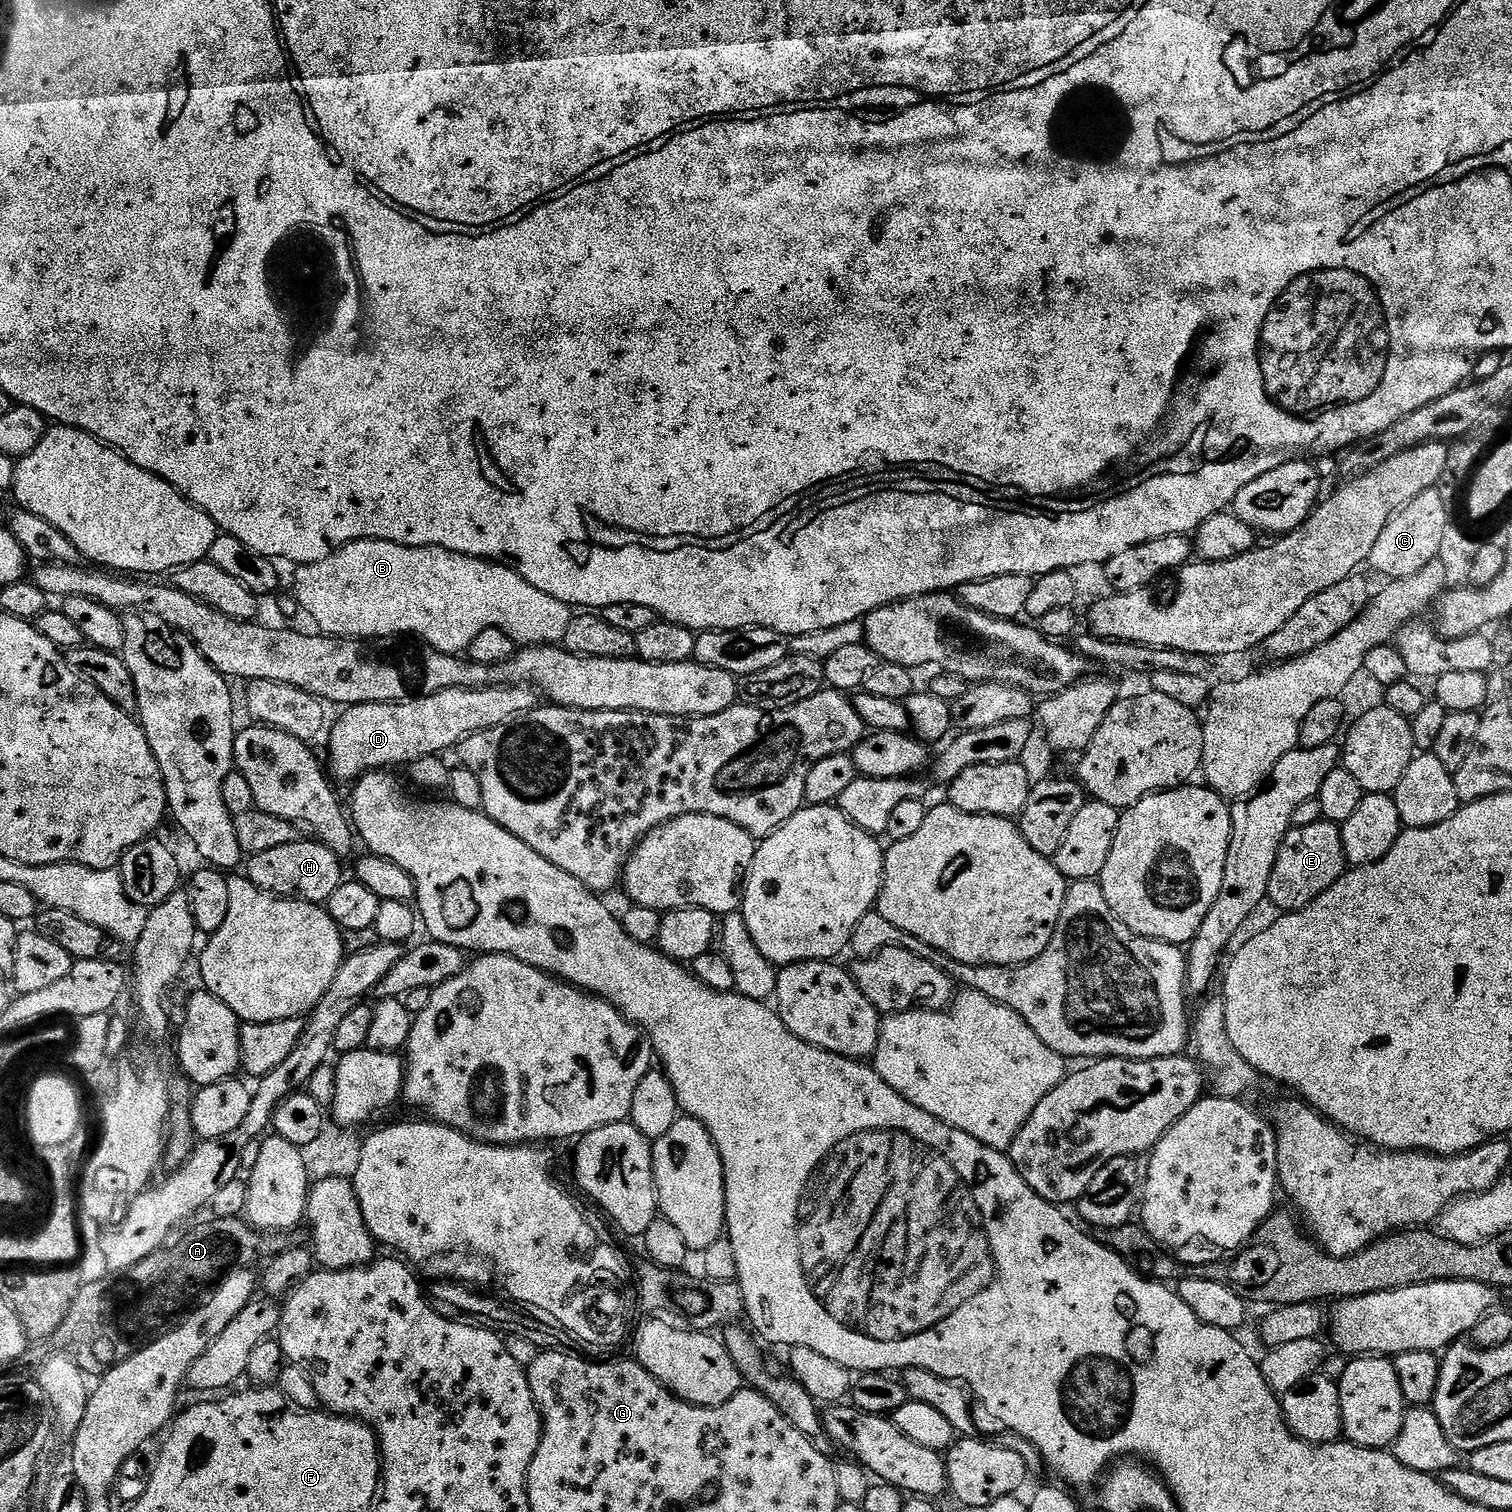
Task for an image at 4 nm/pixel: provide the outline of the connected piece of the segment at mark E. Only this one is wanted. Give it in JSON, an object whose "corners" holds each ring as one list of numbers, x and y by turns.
{"corners":[[1321,818,1309,824,1296,824,1292,827,1286,834,1278,858,1274,862,1274,870,1268,883,1267,899,1273,900,1280,910,1298,910,1304,905,1312,903,1331,884,1335,884,1346,871,1344,838,1341,829,1341,825,1337,821,1327,818]]}

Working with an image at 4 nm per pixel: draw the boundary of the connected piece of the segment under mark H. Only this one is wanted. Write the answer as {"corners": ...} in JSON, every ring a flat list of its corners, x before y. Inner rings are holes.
{"corners":[[323,839,284,840,281,844,272,844,264,848,252,860,251,879,269,890,293,888,296,894,312,894,308,892,324,892,330,894,342,883,340,876,341,853,332,849,330,843]]}

